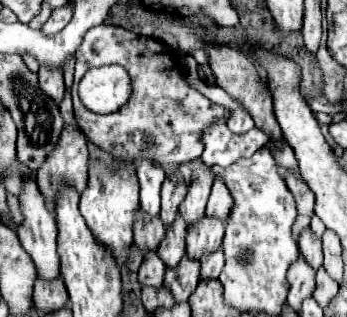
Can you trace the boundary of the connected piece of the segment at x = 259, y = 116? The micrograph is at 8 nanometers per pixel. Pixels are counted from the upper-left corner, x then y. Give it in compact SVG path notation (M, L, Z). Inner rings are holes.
M209 49L209 57L211 57L209 65L215 75L215 85L221 87L225 93L229 93L235 101L239 101L247 113L251 113L257 129L267 133L271 139L281 137L279 123L275 121L273 115L273 97L271 91L263 85L259 69L255 69L255 65L251 65L251 61L243 57L243 53L235 53L235 49Z

